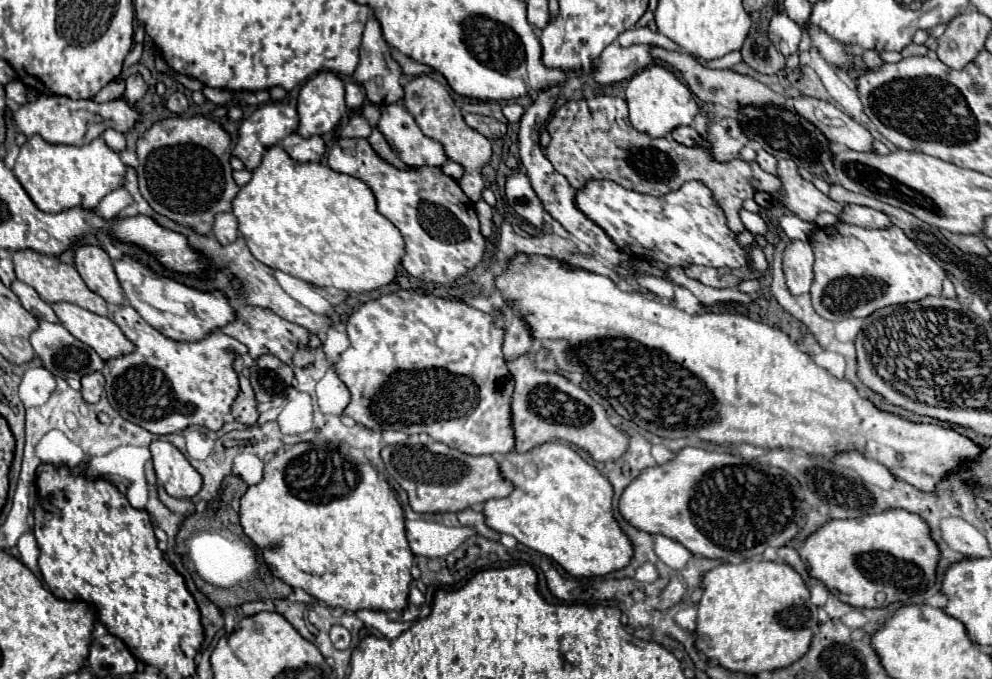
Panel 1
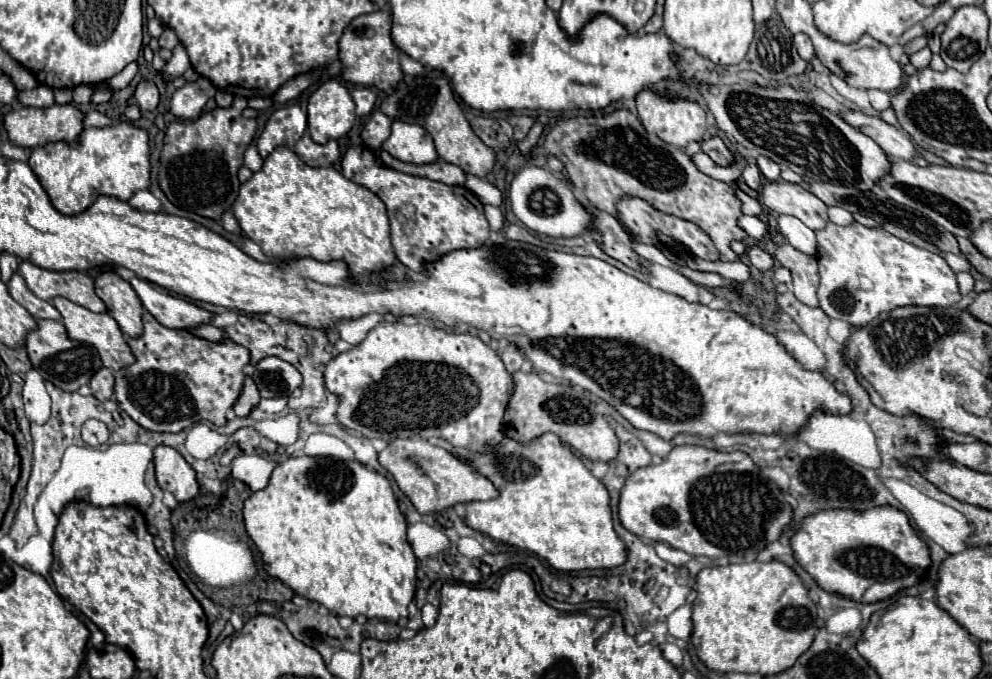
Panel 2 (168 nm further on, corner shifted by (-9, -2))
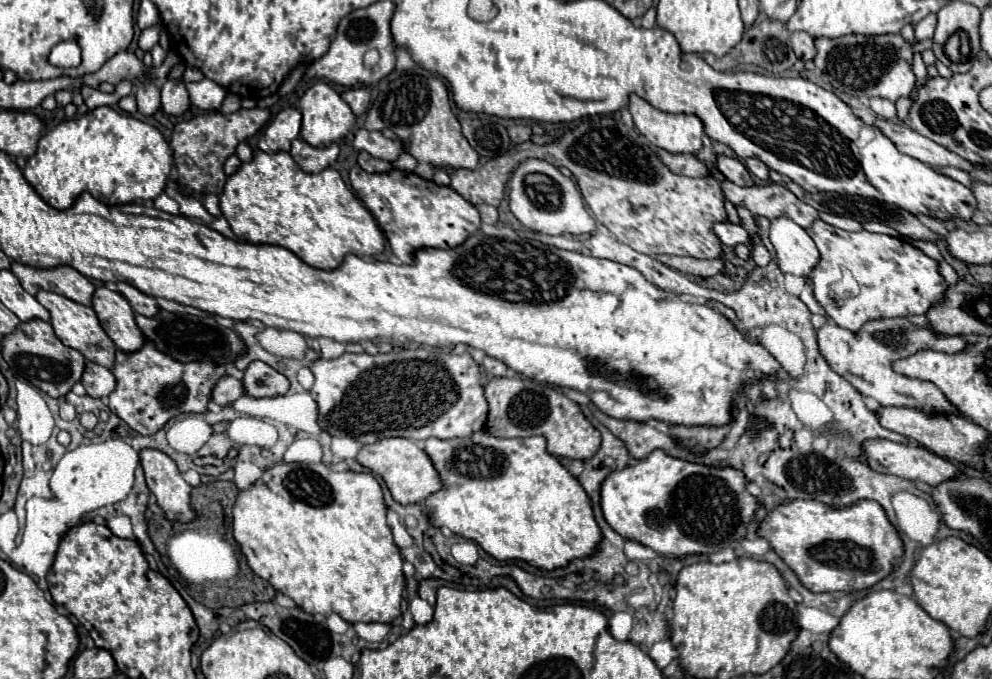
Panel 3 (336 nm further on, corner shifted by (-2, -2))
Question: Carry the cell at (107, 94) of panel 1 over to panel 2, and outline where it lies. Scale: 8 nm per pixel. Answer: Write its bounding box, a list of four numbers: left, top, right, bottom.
[73,86,93,104]

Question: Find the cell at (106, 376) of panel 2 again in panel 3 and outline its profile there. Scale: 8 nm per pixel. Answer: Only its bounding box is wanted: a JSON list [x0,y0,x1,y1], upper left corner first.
[82,362,116,398]

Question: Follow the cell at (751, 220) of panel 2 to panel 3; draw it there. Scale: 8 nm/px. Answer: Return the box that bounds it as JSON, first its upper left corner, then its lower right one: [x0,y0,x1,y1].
[714,222,750,246]

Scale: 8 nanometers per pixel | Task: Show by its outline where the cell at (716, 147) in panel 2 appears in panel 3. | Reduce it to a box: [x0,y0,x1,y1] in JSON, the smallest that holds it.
[716,154,754,186]

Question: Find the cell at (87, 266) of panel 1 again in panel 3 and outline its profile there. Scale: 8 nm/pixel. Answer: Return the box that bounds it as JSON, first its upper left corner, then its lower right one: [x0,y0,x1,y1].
[92,286,144,352]

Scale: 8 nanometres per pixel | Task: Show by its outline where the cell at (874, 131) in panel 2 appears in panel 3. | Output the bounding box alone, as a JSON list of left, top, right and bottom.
[874,118,976,170]

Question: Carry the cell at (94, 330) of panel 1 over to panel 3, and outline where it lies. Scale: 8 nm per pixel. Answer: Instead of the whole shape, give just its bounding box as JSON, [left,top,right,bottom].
[36,290,116,368]

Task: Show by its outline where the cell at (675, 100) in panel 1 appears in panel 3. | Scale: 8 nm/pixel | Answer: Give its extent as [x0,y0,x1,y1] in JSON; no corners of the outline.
[628,94,704,152]

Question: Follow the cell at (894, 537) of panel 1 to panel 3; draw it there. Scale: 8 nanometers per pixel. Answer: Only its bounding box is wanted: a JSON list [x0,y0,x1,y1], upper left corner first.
[758,500,904,592]

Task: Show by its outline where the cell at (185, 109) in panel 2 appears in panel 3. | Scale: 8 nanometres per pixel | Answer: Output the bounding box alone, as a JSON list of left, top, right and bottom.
[162,80,190,116]

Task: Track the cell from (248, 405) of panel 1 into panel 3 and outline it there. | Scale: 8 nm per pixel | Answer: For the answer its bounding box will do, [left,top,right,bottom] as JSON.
[212,376,246,406]

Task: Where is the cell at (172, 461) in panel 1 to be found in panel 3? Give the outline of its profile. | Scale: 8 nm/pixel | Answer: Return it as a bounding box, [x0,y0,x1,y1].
[140,450,192,520]

